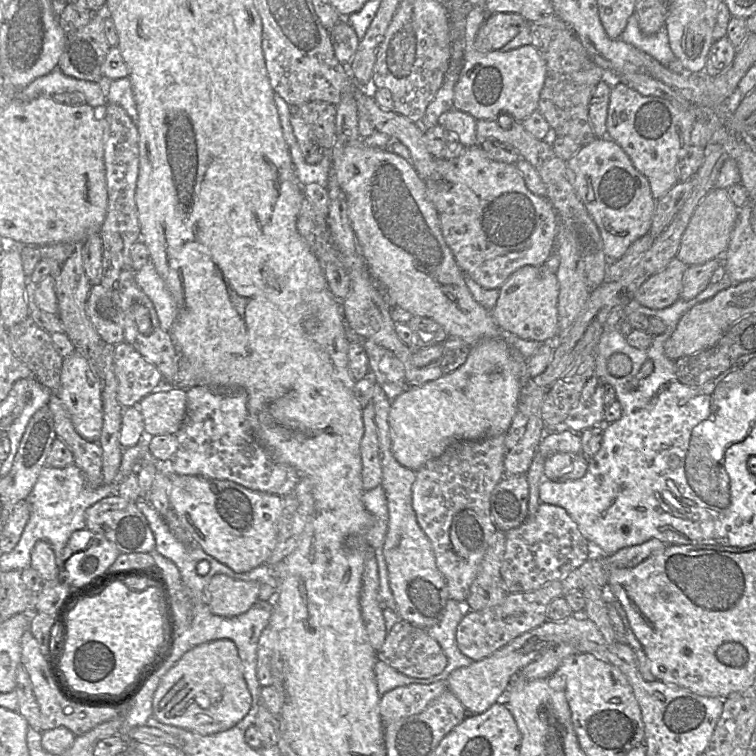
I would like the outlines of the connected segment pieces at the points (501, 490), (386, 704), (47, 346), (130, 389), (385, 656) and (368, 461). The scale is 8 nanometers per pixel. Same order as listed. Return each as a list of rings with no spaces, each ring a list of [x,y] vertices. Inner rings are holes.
[[[526,474],[504,476],[490,498],[490,514],[497,530],[507,532],[528,518],[529,485]]]
[[[446,681],[432,684],[399,686],[381,696],[379,703],[383,725],[421,713],[428,704],[439,697],[448,685]]]
[[[29,316],[7,329],[7,333],[15,357],[34,373],[43,386],[57,394],[63,358],[54,347],[51,334]]]
[[[123,341],[114,346],[113,371],[117,380],[117,401],[130,408],[162,386],[158,369]]]
[[[400,620],[387,633],[385,641],[377,652],[378,660],[411,678],[430,678],[442,673],[447,665],[447,657],[439,643],[426,629]]]
[[[372,401],[362,409],[364,434],[360,445],[362,463],[362,485],[364,492],[372,490],[382,482],[380,448]]]

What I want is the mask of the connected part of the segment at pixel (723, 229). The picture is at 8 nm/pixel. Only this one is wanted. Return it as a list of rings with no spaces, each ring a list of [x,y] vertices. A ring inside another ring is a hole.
[[[713,187],[694,210],[682,235],[676,257],[687,266],[723,257],[737,221],[738,211],[739,209],[731,201],[727,189]]]

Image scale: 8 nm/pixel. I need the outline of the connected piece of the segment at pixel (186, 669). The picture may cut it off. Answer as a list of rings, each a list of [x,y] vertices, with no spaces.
[[[230,639],[209,641],[186,652],[161,678],[153,698],[153,716],[160,722],[201,735],[211,735],[234,727],[249,712],[252,696],[244,678],[243,665]]]

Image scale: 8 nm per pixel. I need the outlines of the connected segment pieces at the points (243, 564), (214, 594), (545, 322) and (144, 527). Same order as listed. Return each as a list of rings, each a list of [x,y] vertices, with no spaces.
[[[171,474],[169,500],[192,540],[236,573],[265,564],[276,546],[283,509],[281,496],[250,490],[227,480]]]
[[[215,574],[205,588],[210,611],[231,618],[247,612],[259,600],[259,584]]]
[[[544,264],[523,266],[507,278],[499,287],[498,292],[499,295],[491,314],[501,331],[511,332],[525,340],[541,343],[552,341],[553,344],[557,342],[559,284],[555,273],[551,272]]]
[[[118,494],[106,497],[85,511],[86,528],[103,535],[115,544],[121,553],[151,553],[155,550],[155,538],[138,503],[126,500]]]

